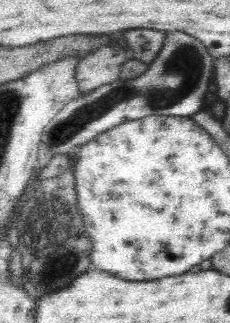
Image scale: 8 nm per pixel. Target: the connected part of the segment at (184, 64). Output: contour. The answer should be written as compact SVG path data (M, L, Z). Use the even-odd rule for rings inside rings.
M182 31L165 33L161 51L144 74L130 80L120 77L62 107L41 134L33 177L36 180L54 157L67 155L123 122L150 115L189 117L198 112L204 104L204 95L213 76L213 63L210 53L198 39Z

